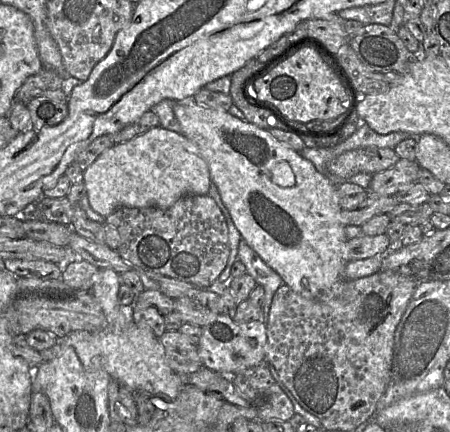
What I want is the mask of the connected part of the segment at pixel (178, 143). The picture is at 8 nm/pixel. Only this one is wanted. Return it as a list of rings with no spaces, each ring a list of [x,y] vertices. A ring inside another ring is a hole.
[[[153,127],[147,132],[126,142],[114,144],[104,150],[98,158],[83,171],[83,183],[91,208],[107,217],[121,207],[168,209],[177,200],[187,195],[208,195],[211,173],[208,163],[195,144],[183,133],[163,127]]]

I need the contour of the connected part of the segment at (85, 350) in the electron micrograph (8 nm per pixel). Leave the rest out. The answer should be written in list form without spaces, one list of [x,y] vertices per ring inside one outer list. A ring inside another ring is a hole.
[[[99,269],[93,277],[90,293],[99,302],[108,326],[101,332],[72,331],[51,348],[40,352],[43,361],[56,358],[67,346],[75,349],[81,363],[86,369],[92,367],[92,356],[98,356],[102,368],[110,375],[127,386],[134,393],[146,392],[153,397],[174,400],[182,389],[178,374],[167,363],[164,347],[149,327],[140,327],[133,321],[131,307],[122,307],[118,302],[118,291],[121,284],[119,274],[109,269]]]

